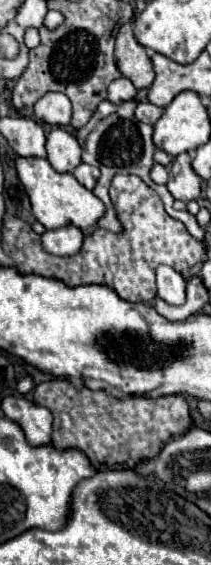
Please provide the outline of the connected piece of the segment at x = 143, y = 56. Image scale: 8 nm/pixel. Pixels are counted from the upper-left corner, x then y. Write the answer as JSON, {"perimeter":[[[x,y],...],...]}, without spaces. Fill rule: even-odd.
{"perimeter":[[[124,23],[116,35],[114,59],[118,71],[128,77],[138,89],[148,89],[154,81],[154,67],[148,51],[134,39],[132,25]]]}

